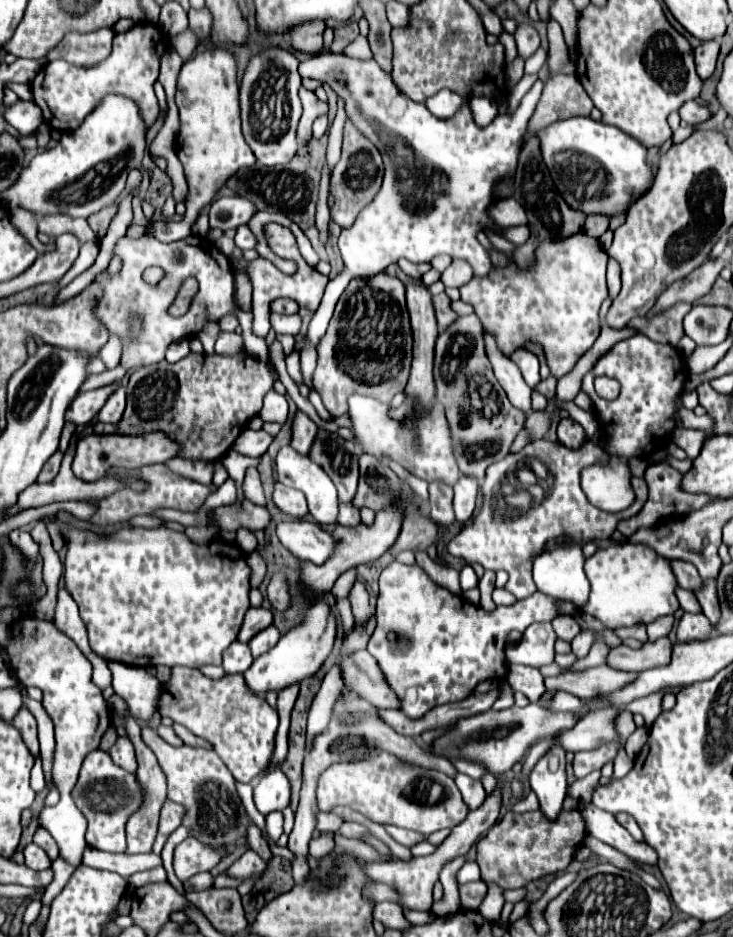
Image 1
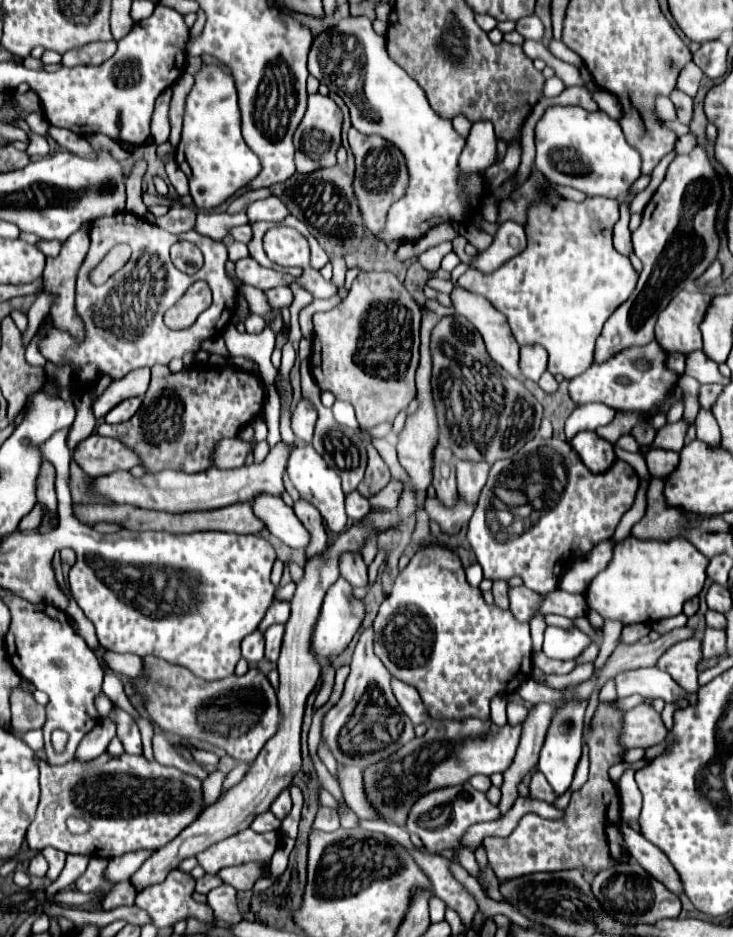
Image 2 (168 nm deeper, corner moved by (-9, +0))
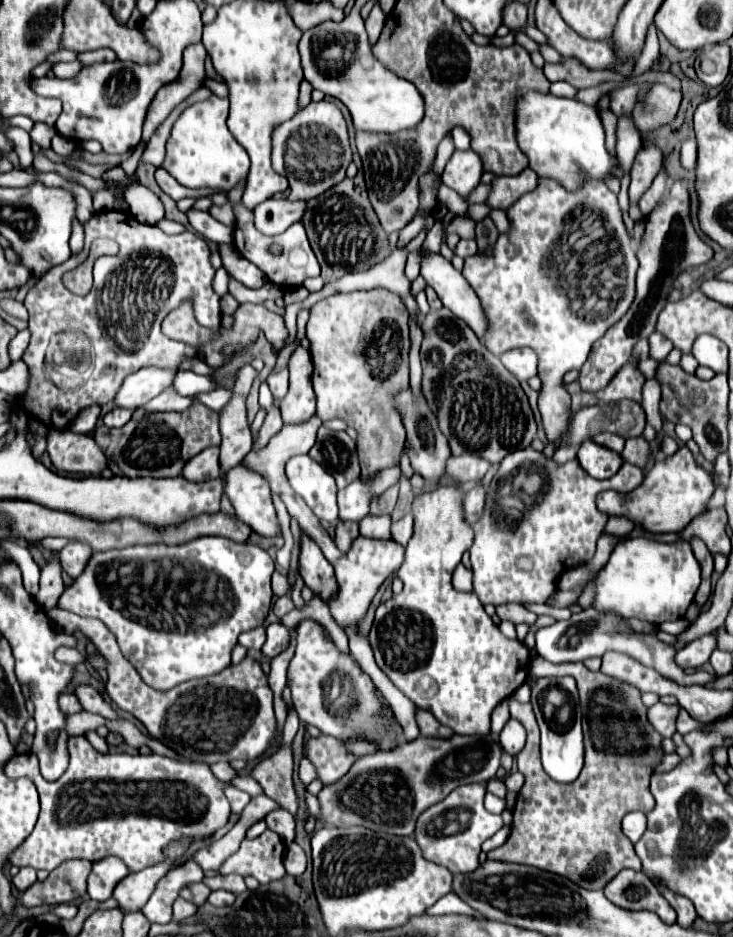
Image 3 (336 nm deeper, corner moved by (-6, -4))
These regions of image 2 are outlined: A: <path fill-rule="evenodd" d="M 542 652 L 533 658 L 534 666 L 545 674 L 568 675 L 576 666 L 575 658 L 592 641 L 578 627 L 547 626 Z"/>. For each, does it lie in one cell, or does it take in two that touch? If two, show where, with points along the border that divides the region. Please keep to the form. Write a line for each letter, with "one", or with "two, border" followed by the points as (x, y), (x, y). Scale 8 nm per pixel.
A: two, border (542, 651), (551, 658), (574, 660)

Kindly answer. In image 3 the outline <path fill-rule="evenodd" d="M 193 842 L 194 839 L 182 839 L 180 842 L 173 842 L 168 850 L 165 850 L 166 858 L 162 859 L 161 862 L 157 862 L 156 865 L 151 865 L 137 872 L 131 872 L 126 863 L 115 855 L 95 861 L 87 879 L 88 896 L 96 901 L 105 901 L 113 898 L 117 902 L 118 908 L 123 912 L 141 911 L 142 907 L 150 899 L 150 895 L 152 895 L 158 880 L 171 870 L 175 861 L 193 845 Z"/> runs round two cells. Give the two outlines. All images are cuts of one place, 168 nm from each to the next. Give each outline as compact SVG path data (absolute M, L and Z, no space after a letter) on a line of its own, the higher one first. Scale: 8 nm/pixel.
M182 839L173 842L168 850L165 850L166 858L156 865L151 865L137 872L131 872L114 888L112 898L117 902L118 908L123 912L141 911L152 895L156 883L168 871L172 865L193 845L194 839Z
M110 855L95 861L90 876L87 879L87 894L96 901L112 898L118 882L130 874L130 868L115 855Z

